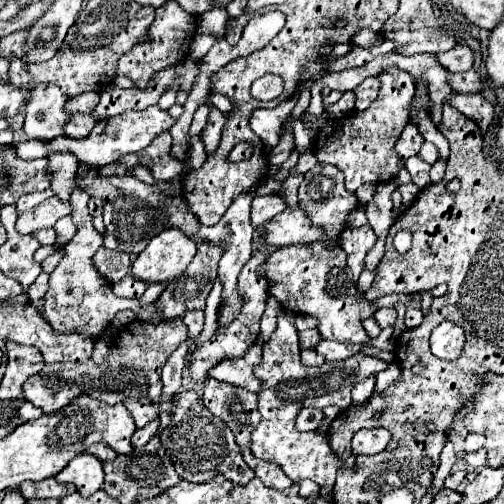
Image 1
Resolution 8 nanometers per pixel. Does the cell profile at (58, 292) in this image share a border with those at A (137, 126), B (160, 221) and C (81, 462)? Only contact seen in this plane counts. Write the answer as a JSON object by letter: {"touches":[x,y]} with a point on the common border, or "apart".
{"A":"apart","B":{"touches":[84,190]},"C":"apart"}

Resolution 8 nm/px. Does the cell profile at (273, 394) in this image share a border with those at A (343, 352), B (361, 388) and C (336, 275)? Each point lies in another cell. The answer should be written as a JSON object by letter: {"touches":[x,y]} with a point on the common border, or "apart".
{"A":{"touches":[343,359]},"B":{"touches":[356,384]},"C":{"touches":[288,310]}}

